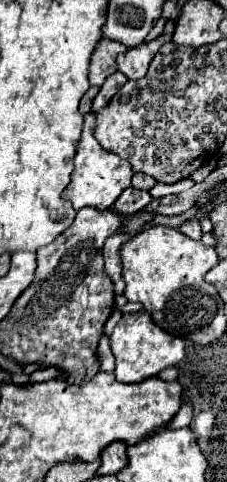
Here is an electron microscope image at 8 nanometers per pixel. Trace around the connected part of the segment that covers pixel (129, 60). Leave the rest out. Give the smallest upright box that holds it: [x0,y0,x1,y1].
[117,21,175,79]

